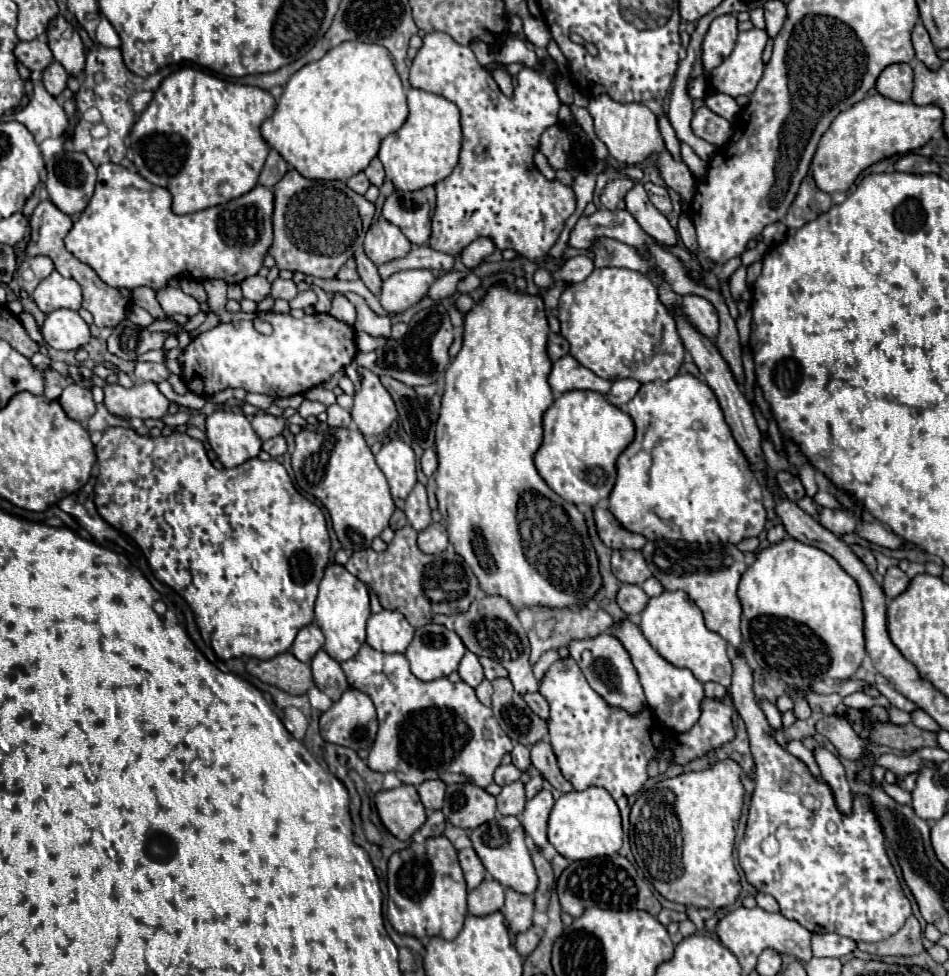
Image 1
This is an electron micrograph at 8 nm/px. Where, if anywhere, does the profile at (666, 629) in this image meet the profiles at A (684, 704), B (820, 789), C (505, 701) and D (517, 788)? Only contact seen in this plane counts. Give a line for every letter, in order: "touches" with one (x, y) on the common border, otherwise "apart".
A: touches (664, 657)
B: touches (732, 669)
C: apart
D: apart

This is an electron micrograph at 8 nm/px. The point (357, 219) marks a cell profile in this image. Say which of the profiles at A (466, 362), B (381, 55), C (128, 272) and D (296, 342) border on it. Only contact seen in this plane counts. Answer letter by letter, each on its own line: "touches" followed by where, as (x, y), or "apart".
A: apart
B: touches (315, 179)
C: touches (272, 220)
D: apart

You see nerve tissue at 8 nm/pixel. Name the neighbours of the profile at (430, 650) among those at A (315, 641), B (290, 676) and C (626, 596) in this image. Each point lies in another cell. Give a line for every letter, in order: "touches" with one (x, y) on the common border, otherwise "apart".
A: apart
B: apart
C: apart

